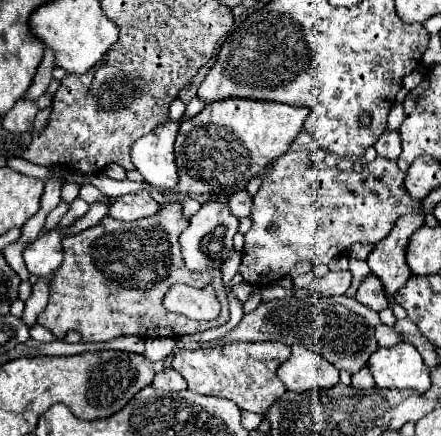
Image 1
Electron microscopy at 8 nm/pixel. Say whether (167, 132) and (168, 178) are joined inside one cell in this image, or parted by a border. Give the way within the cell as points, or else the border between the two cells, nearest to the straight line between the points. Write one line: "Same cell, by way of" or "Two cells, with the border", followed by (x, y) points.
Same cell, by way of (161, 157)

